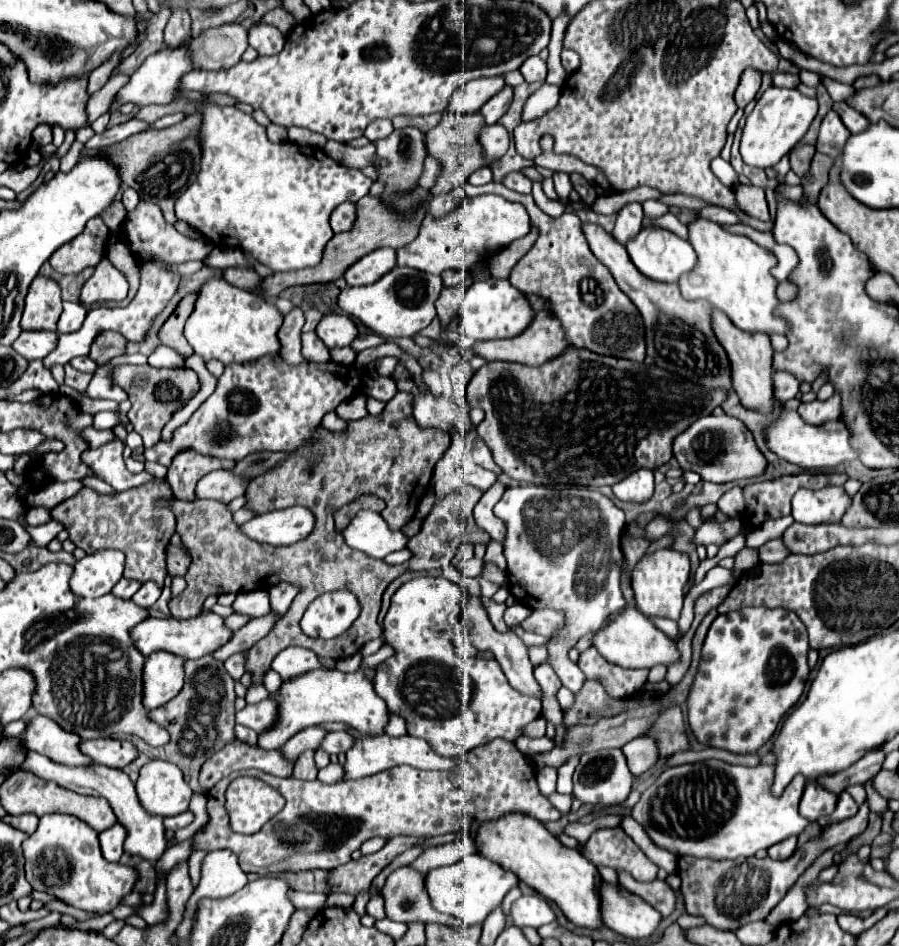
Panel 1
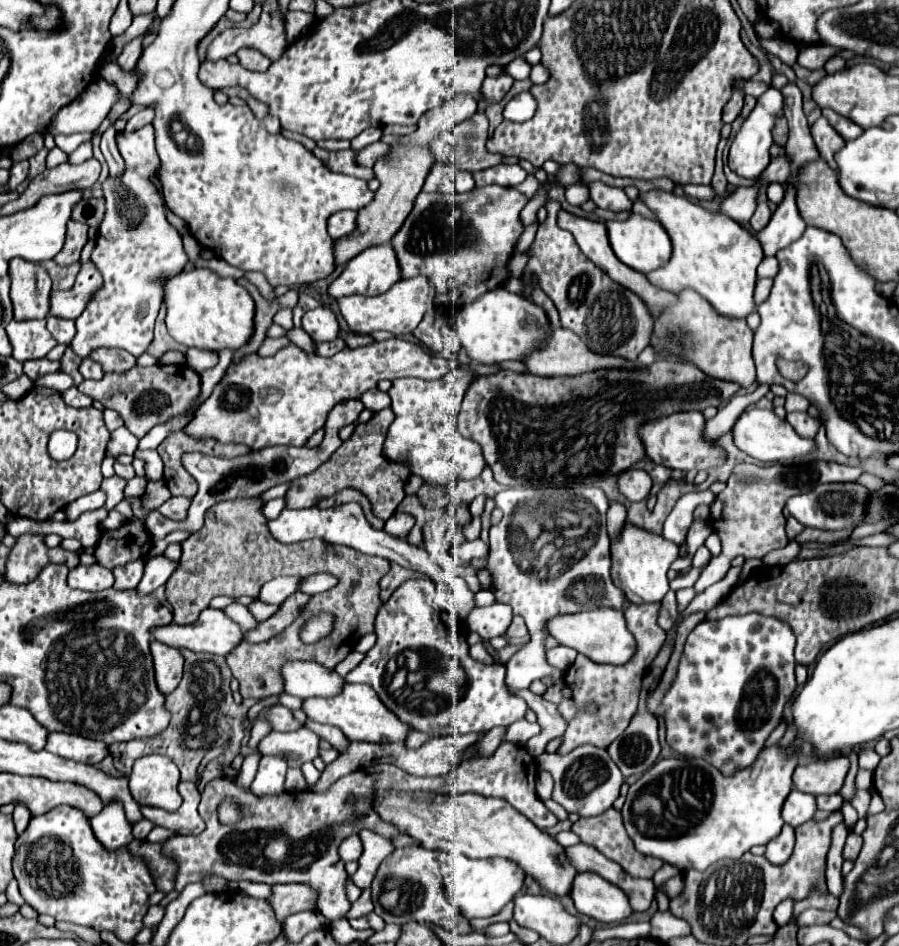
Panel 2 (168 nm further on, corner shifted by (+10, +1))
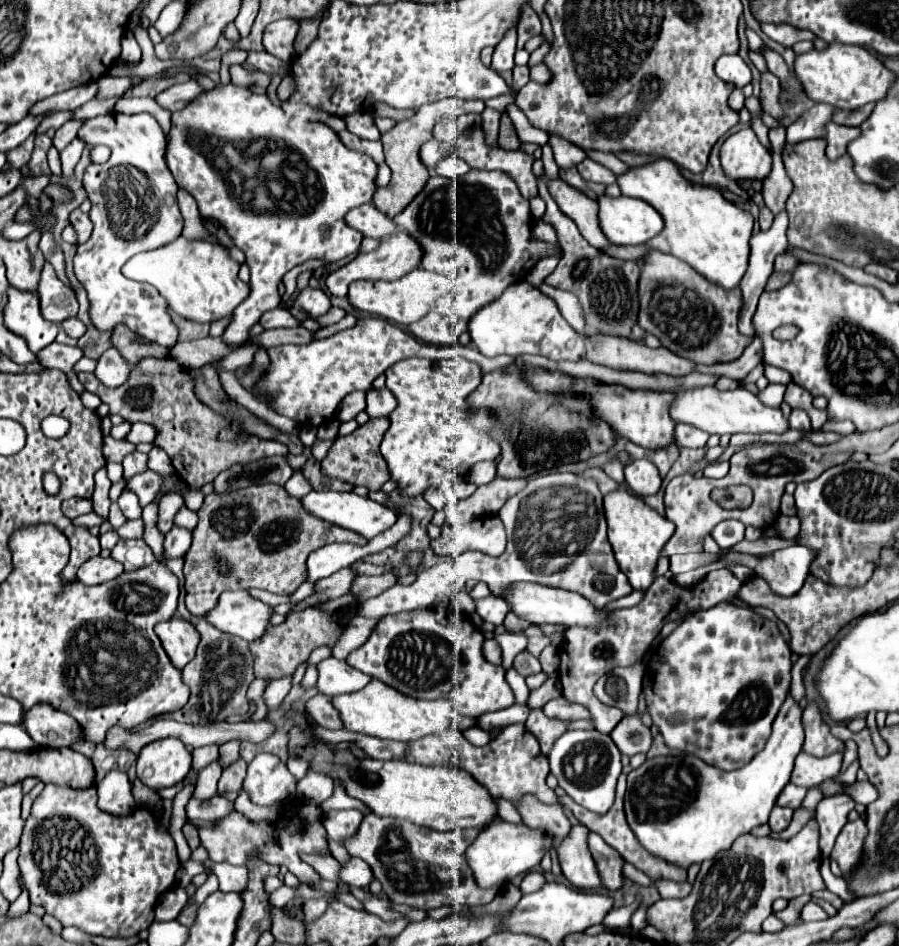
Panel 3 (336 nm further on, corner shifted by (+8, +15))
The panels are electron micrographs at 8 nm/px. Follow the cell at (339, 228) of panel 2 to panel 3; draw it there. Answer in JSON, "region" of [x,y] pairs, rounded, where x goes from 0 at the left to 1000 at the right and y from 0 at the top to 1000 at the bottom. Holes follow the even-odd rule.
{"region":[[[406,215],[406,217],[390,221],[384,227],[384,236],[402,244],[406,251],[415,251],[415,253],[424,253],[442,244],[439,236],[433,229],[428,229],[424,223],[419,223],[415,215]]]}

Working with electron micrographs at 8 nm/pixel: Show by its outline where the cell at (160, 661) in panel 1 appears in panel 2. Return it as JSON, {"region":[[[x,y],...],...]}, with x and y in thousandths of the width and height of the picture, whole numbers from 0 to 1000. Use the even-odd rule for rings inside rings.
{"region":[[[168,678],[168,690],[172,701],[172,716],[177,730],[188,735],[204,716],[204,692],[199,686],[192,686],[188,682],[181,682],[177,678]]]}

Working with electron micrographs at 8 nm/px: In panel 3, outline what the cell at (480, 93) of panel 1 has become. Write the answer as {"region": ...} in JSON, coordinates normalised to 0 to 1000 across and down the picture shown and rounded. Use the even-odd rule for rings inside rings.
{"region":[[[499,103],[495,107],[484,107],[484,109],[475,109],[475,111],[468,111],[462,122],[453,128],[444,128],[435,138],[426,141],[424,143],[424,151],[426,151],[426,160],[428,160],[428,172],[433,174],[435,179],[435,191],[430,198],[424,198],[417,202],[415,206],[415,217],[428,225],[430,229],[439,229],[442,225],[446,225],[457,212],[459,208],[468,202],[468,198],[475,193],[475,189],[479,187],[477,185],[477,179],[468,172],[468,166],[466,166],[466,158],[473,149],[477,149],[482,145],[482,136],[486,130],[491,130],[493,126],[499,126],[499,124],[511,124],[515,119],[537,119],[539,115],[539,109],[537,107],[519,107],[519,105],[506,105],[506,103]]]}

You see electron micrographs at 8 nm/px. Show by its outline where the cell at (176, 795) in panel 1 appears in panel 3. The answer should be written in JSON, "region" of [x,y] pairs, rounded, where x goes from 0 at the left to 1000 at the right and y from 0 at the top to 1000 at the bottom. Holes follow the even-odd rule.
{"region":[[[177,781],[161,788],[152,798],[152,823],[177,836],[201,828],[212,813],[212,798],[199,781]]]}

